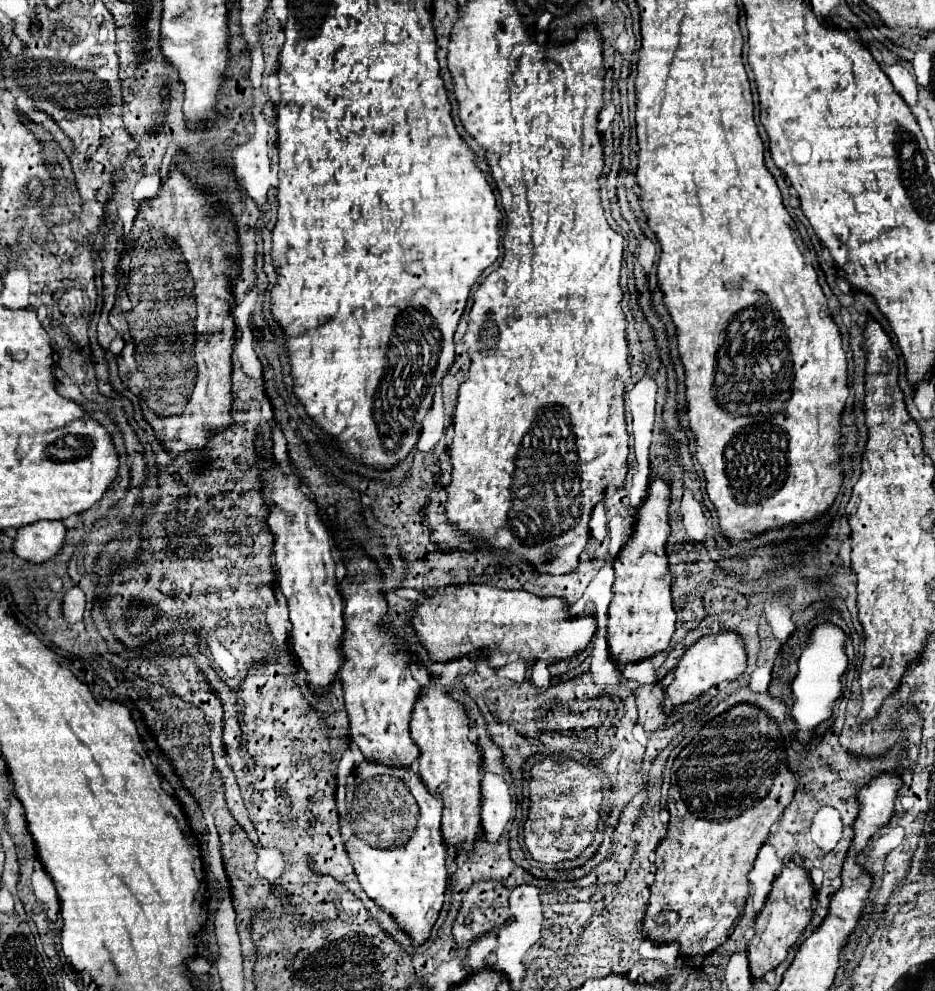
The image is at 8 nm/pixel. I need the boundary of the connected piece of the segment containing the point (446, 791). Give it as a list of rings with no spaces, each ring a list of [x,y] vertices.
[[[436,678],[430,680],[430,686],[422,690],[420,700],[416,702],[414,714],[412,714],[412,740],[420,746],[420,758],[418,758],[418,774],[426,788],[436,794],[438,788],[440,798],[444,802],[444,814],[442,814],[442,834],[444,844],[454,848],[464,848],[464,852],[472,852],[476,838],[480,836],[480,754],[476,750],[476,744],[468,740],[468,716],[464,714],[464,708],[460,702],[450,698],[442,684],[438,684]]]

